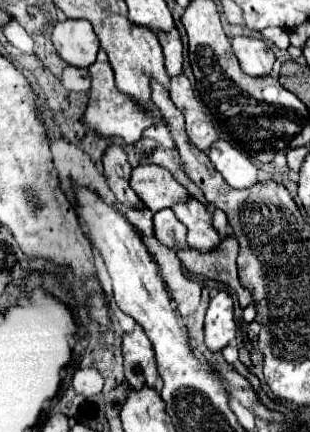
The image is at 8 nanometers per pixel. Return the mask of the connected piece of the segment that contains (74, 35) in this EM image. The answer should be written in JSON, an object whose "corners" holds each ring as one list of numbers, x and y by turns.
{"corners":[[87,20,57,22,53,30,53,44,57,54,77,68,89,68,99,50,99,40]]}

